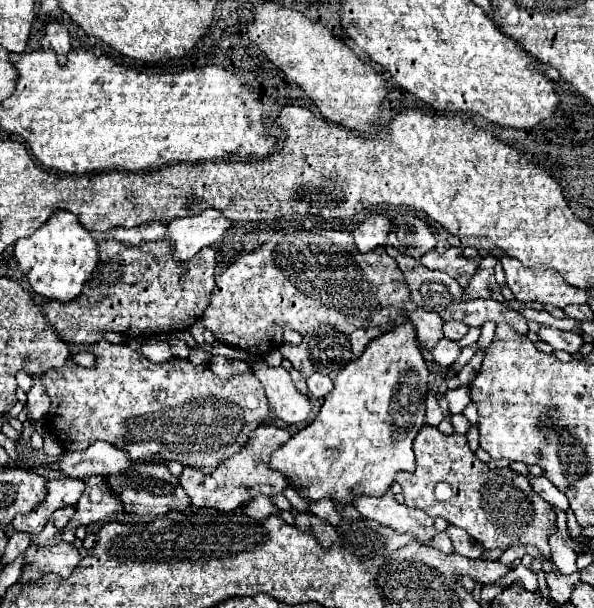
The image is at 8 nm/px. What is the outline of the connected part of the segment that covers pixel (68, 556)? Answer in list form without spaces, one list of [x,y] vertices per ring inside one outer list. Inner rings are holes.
[[[60,541],[56,545],[48,545],[48,547],[38,547],[38,545],[30,545],[28,553],[24,553],[24,567],[22,567],[22,581],[28,579],[36,579],[40,573],[50,571],[50,573],[58,573],[64,579],[72,573],[72,569],[80,563],[80,553],[78,549],[74,549],[70,543]]]

